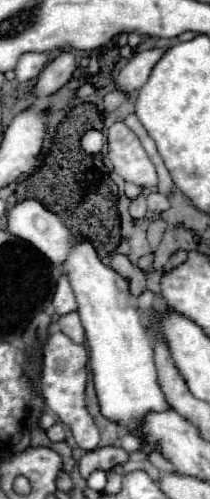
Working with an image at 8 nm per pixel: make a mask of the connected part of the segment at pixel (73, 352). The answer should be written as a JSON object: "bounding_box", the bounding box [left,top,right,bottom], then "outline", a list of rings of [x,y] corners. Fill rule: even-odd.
{"bounding_box":[40,331,98,451],"outline":[[[56,331],[48,337],[42,359],[44,361],[42,361],[40,383],[42,383],[42,397],[44,397],[46,407],[50,411],[54,411],[64,425],[70,427],[78,447],[82,447],[84,451],[96,449],[98,447],[98,429],[96,429],[92,415],[88,413],[86,401],[84,401],[84,389],[86,389],[86,379],[88,379],[88,371],[86,371],[88,353],[86,353],[84,345],[76,345],[70,337]]]}

